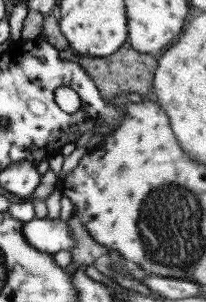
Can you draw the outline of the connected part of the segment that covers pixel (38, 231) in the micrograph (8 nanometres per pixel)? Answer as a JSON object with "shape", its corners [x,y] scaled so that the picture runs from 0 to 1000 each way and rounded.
{"shape":[[[160,719],[117,735],[102,752],[112,788],[160,815],[180,834],[257,841],[286,828],[340,828],[364,795],[335,768],[325,735],[228,719],[184,725]]]}

